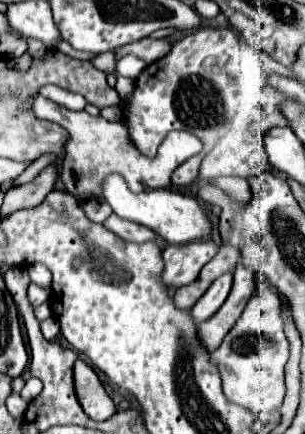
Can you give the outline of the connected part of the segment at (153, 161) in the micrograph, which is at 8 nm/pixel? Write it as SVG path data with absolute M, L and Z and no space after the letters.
M34 96L30 102L30 108L36 118L56 122L68 130L70 140L68 140L66 152L64 152L62 180L64 180L68 192L74 194L76 198L98 196L100 182L104 180L106 174L112 174L112 172L122 174L128 180L128 186L132 192L142 192L146 188L170 188L170 178L172 178L174 168L180 166L182 162L186 162L188 158L196 156L204 148L204 144L192 132L174 130L166 136L158 154L154 158L148 158L148 156L142 156L140 152L136 152L136 148L132 148L126 126L120 120L108 122L102 116L94 118L94 116L86 114L84 110L74 112L74 110L54 104L52 100L46 100L44 96Z

